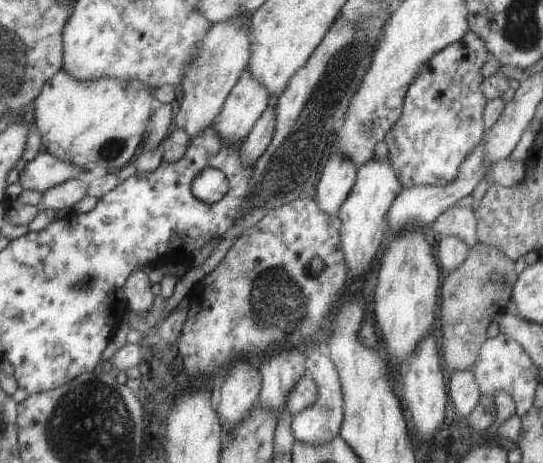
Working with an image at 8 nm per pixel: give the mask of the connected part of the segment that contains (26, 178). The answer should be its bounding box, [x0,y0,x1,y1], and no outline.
[17,152,88,192]

